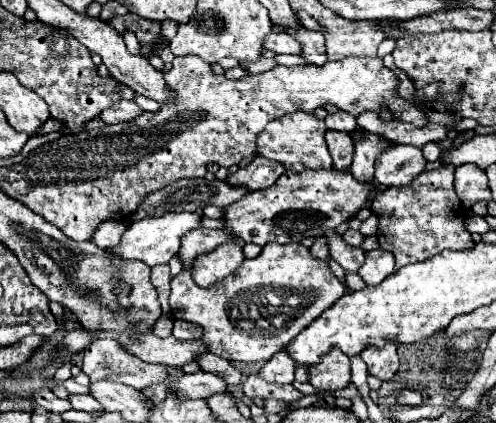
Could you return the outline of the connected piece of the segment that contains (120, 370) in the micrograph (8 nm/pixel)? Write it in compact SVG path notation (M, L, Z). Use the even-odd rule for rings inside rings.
M110 337L96 339L92 345L88 345L88 349L84 349L82 371L88 373L90 381L112 379L134 389L144 389L166 379L164 365L150 365L138 357L132 357L132 353L128 353L120 341Z

